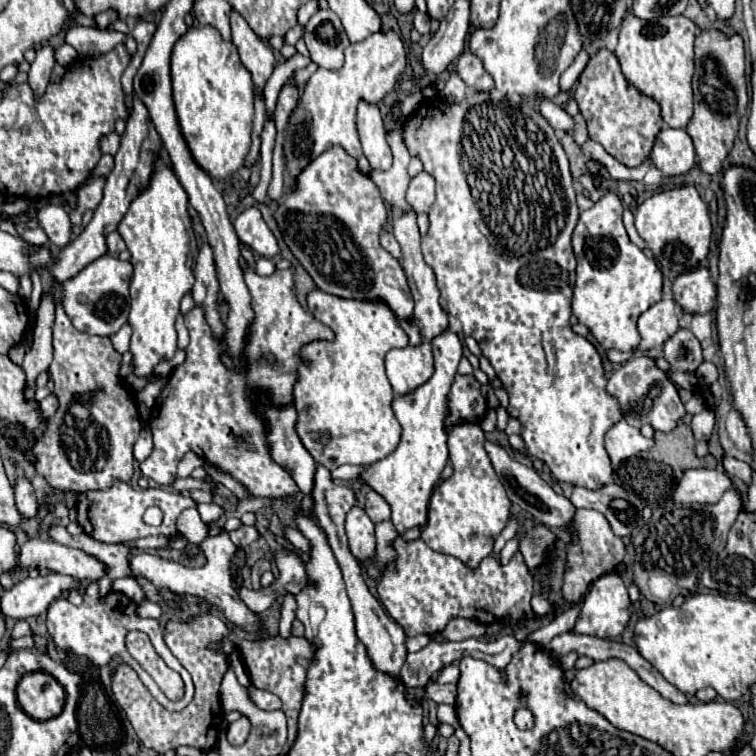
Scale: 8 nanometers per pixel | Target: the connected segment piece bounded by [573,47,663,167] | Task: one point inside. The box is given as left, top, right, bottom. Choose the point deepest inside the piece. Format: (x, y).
(626, 123)

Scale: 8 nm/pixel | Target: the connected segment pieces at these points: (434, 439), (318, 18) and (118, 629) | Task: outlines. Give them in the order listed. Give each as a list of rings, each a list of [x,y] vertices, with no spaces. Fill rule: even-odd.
[[[447,329],[443,335],[431,341],[431,347],[433,347],[433,357],[435,357],[435,373],[431,375],[431,379],[423,383],[419,389],[403,397],[395,397],[391,401],[393,413],[403,427],[403,435],[401,435],[397,449],[389,453],[385,459],[367,465],[365,471],[359,475],[361,483],[369,485],[389,503],[391,513],[393,513],[391,521],[399,533],[411,527],[417,527],[417,525],[423,527],[427,523],[427,507],[429,507],[431,491],[435,483],[439,481],[441,471],[449,459],[447,433],[443,429],[443,419],[447,415],[445,397],[457,373],[457,365],[463,355],[463,345],[457,333]]]
[[[331,9],[317,11],[305,25],[303,41],[309,49],[311,61],[325,69],[341,69],[343,51],[349,39],[339,17]]]
[[[91,583],[83,595],[83,605],[81,607],[75,607],[71,605],[65,597],[59,597],[57,601],[51,603],[49,611],[47,611],[47,629],[49,629],[49,637],[51,641],[55,643],[57,649],[63,649],[63,651],[73,651],[77,655],[85,655],[89,661],[93,661],[95,665],[105,665],[109,663],[111,657],[119,655],[121,661],[129,663],[137,675],[141,677],[141,681],[145,683],[145,687],[151,691],[151,695],[169,711],[181,711],[183,707],[189,705],[189,701],[193,699],[193,683],[191,683],[191,677],[189,673],[181,667],[181,663],[171,655],[171,651],[167,649],[165,641],[163,641],[163,635],[161,635],[161,625],[157,619],[139,619],[135,615],[135,603],[131,599],[127,599],[125,595],[121,593],[109,593],[107,597],[99,597],[99,585],[97,583]],[[129,631],[143,631],[149,635],[155,651],[161,655],[161,659],[167,663],[167,667],[171,667],[173,671],[177,671],[181,677],[183,677],[183,683],[185,683],[185,695],[183,699],[179,701],[171,701],[165,697],[165,693],[157,687],[157,683],[153,681],[153,677],[141,669],[141,665],[131,659],[129,651],[125,649],[125,635]]]

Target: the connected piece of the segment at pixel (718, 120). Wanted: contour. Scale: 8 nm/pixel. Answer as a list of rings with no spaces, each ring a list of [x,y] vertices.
[[[701,29],[695,37],[695,75],[693,75],[695,109],[685,131],[695,143],[699,167],[705,173],[719,173],[721,163],[733,147],[739,119],[747,111],[747,79],[745,79],[745,45],[739,33],[725,35],[719,29]]]

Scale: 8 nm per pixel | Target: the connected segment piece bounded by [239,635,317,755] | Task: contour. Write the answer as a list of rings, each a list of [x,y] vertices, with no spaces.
[[[267,637],[261,641],[241,641],[239,643],[239,653],[243,657],[245,669],[249,673],[249,679],[255,687],[265,689],[275,693],[281,703],[283,703],[283,713],[287,715],[287,727],[289,727],[289,741],[283,747],[283,755],[289,753],[289,749],[293,747],[295,739],[297,739],[297,717],[299,717],[299,709],[301,709],[301,699],[303,699],[303,685],[305,685],[305,671],[311,663],[311,657],[315,655],[315,643],[307,641],[305,637]]]

